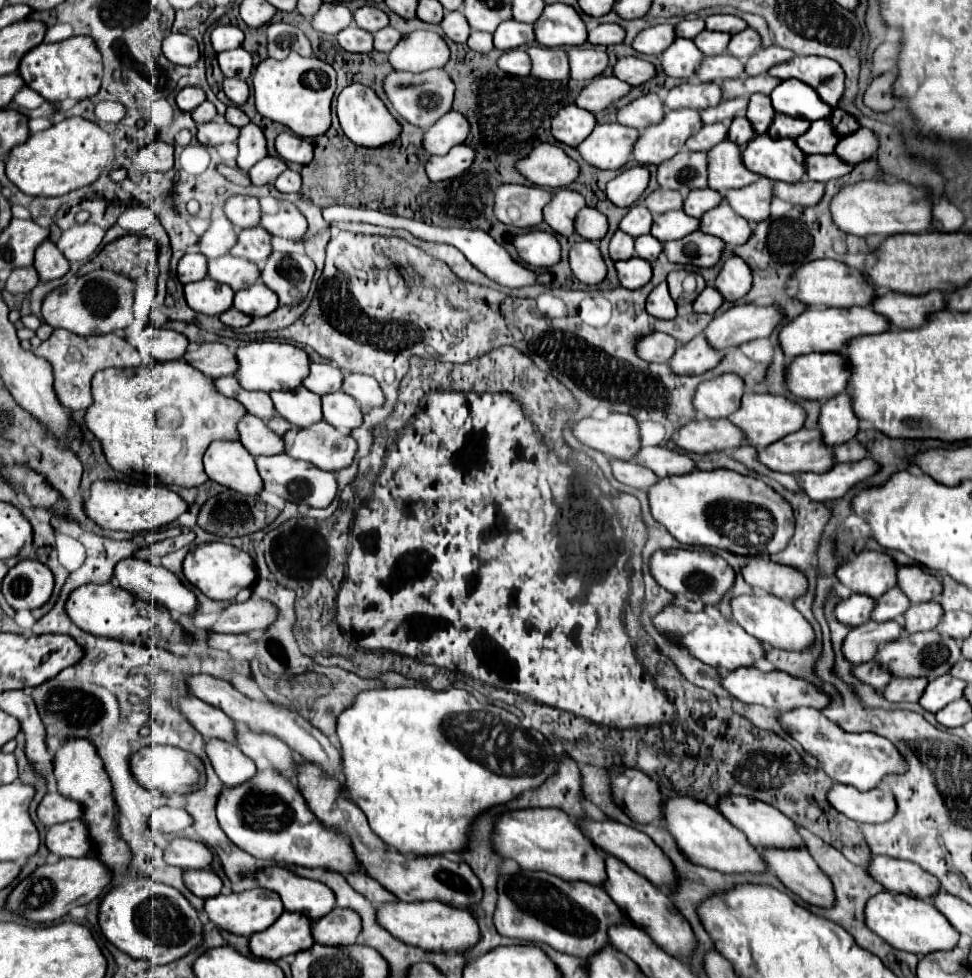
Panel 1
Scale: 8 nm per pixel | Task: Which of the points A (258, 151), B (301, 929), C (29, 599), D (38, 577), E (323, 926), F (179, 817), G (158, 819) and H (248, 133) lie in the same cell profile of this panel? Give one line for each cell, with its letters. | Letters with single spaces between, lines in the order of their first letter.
A H
B
C D
E
F G

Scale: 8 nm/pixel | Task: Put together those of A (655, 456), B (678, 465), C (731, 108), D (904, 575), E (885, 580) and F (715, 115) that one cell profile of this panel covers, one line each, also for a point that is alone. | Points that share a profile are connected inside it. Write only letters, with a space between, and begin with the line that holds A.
A B
C F
D
E

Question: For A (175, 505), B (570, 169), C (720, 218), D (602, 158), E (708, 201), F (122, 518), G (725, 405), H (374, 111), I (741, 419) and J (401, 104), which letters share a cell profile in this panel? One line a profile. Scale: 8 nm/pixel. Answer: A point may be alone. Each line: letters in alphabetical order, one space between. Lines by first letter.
A F
B
C
D
E
G
H
I
J

